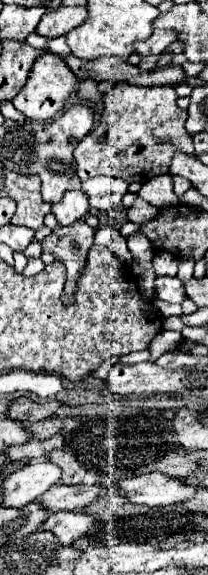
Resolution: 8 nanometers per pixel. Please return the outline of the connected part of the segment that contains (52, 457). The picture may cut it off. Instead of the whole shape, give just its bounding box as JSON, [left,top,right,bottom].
[45,451,85,485]

